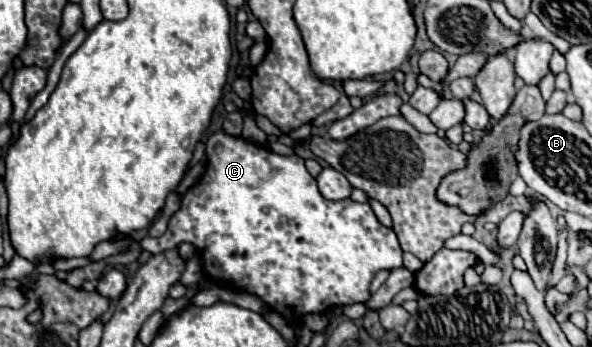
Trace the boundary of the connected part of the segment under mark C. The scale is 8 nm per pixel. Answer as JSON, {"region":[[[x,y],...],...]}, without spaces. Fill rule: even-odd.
{"region":[[[225,130],[209,136],[207,170],[183,196],[179,210],[169,218],[167,232],[161,238],[143,238],[141,246],[151,254],[161,254],[181,242],[189,242],[199,250],[205,278],[219,284],[233,284],[261,298],[293,326],[299,326],[307,314],[325,314],[331,306],[367,302],[375,274],[383,268],[391,270],[403,266],[403,250],[395,232],[377,220],[369,204],[325,200],[301,156],[279,156],[241,136],[231,136]]]}

